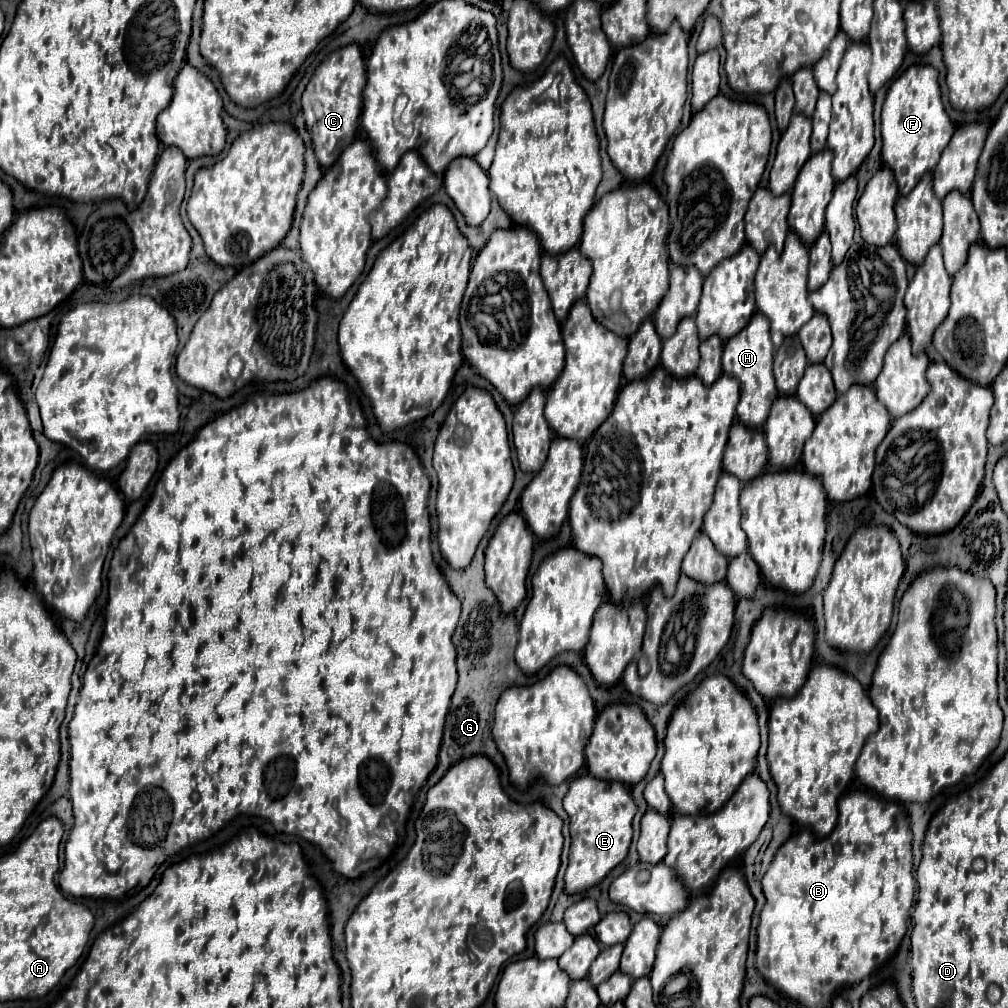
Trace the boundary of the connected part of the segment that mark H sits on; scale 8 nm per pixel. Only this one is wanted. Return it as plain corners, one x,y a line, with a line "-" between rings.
754,314
746,328
742,328
736,336
724,342
722,350
722,370
724,374
736,378
740,382
740,402
736,408
738,420
748,428
762,428
772,402
778,398
778,390
774,386
772,376
772,358
774,358
774,344
770,340
770,324
768,318
762,314

